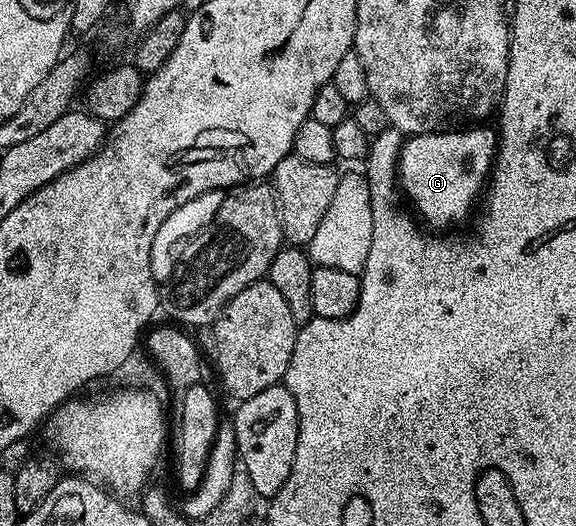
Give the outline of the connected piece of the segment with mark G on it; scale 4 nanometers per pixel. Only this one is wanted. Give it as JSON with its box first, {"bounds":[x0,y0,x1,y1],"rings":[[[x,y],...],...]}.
{"bounds":[398,126,498,230],"rings":[[[468,126],[463,130],[445,130],[443,132],[427,132],[426,134],[418,134],[417,136],[409,136],[400,145],[400,158],[398,161],[398,184],[404,192],[408,195],[408,200],[410,203],[416,207],[415,215],[419,217],[421,221],[425,220],[429,224],[427,227],[432,230],[452,230],[455,224],[460,224],[468,215],[472,212],[472,207],[477,207],[478,201],[481,199],[482,193],[485,191],[488,177],[492,175],[492,170],[494,167],[494,161],[496,158],[496,145],[498,143],[498,136],[495,131],[492,132],[488,126]]]}

